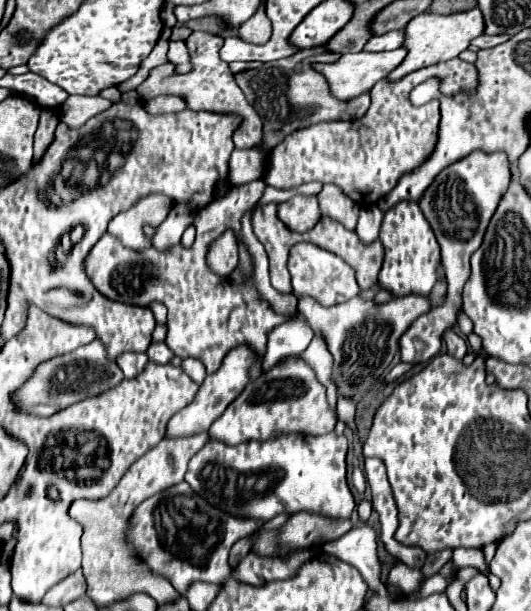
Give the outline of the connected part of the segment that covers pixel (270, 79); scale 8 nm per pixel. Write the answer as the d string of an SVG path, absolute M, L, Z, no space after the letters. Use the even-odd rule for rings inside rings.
M317 46L317 48L303 50L295 56L289 56L289 58L273 60L269 66L235 74L235 82L243 90L249 104L251 106L265 106L265 110L269 110L269 120L263 116L265 144L269 148L275 148L277 144L281 144L283 138L289 136L295 130L307 128L311 124L327 122L327 120L329 122L333 122L333 120L353 120L353 118L363 116L371 106L369 92L361 94L353 100L345 100L345 102L337 100L329 92L329 84L327 84L325 76L321 72L313 70L313 66L311 66L311 62L315 62L313 58L327 58L327 62L335 62L339 58L339 54L331 52L325 46Z

